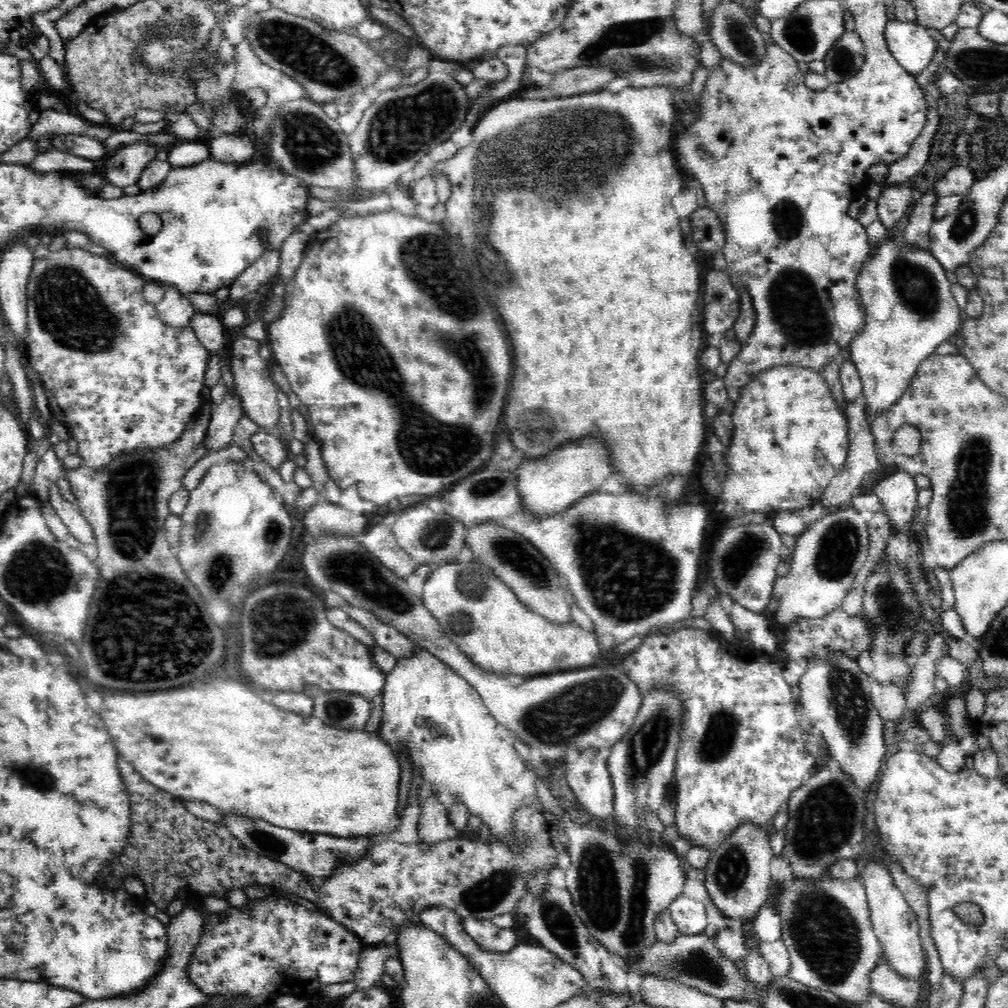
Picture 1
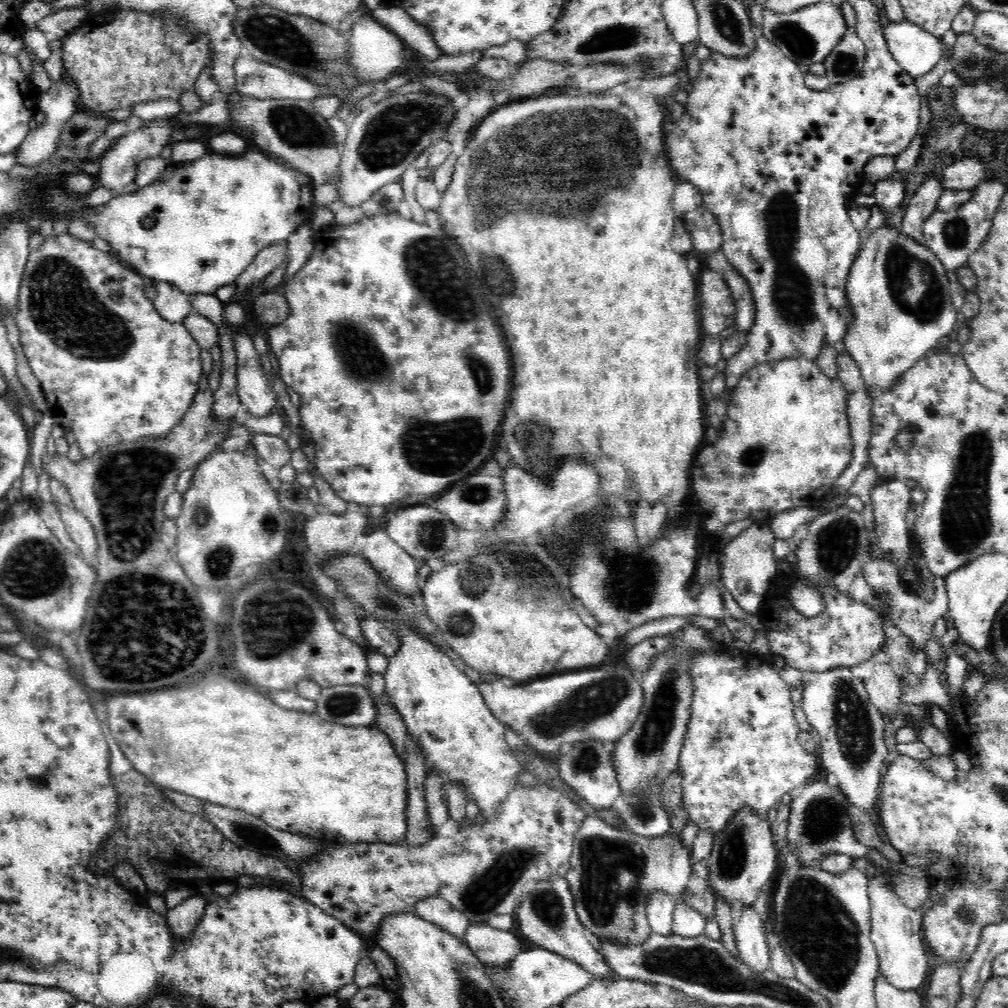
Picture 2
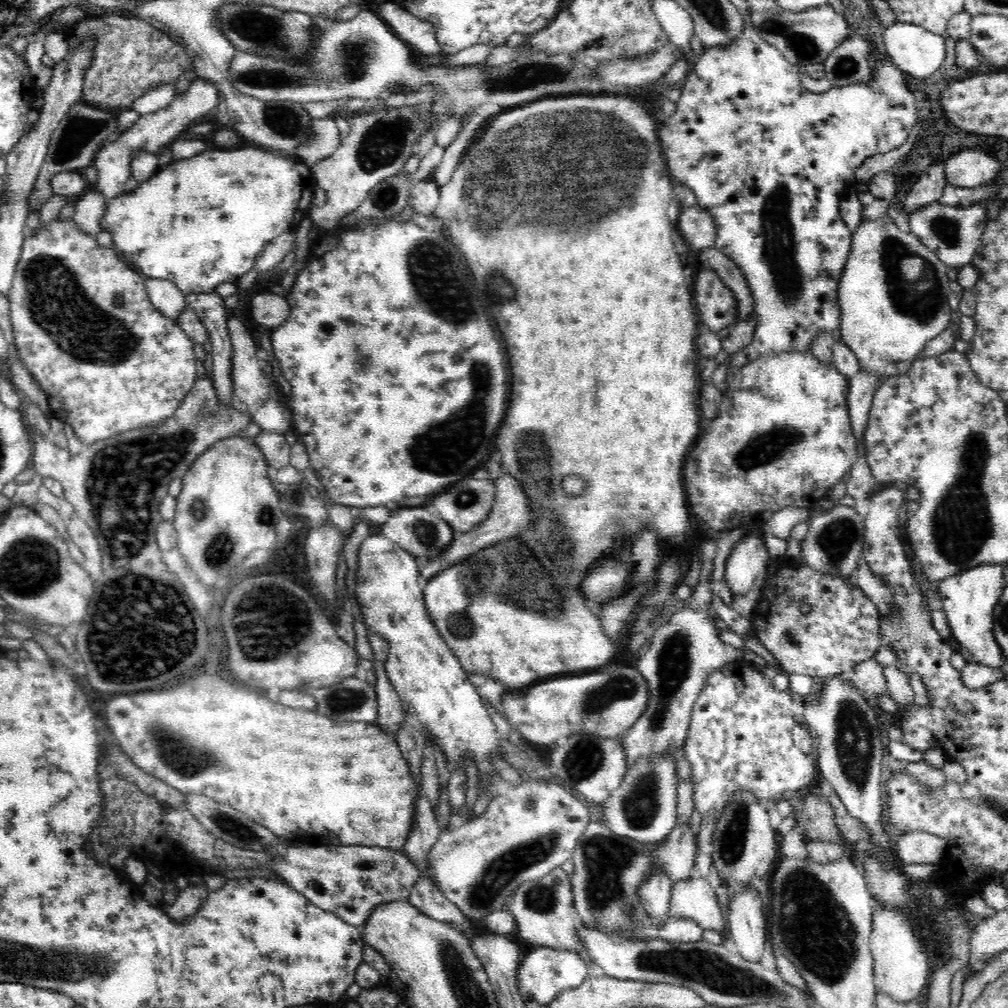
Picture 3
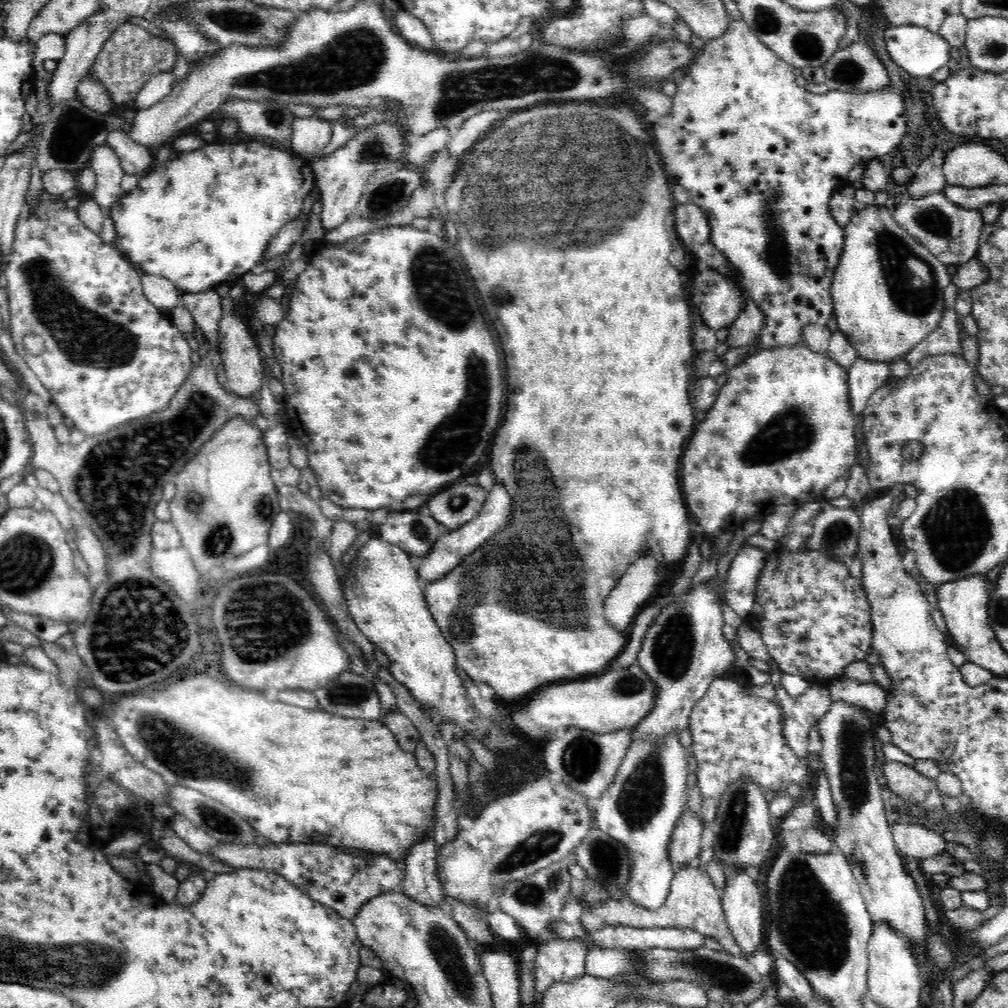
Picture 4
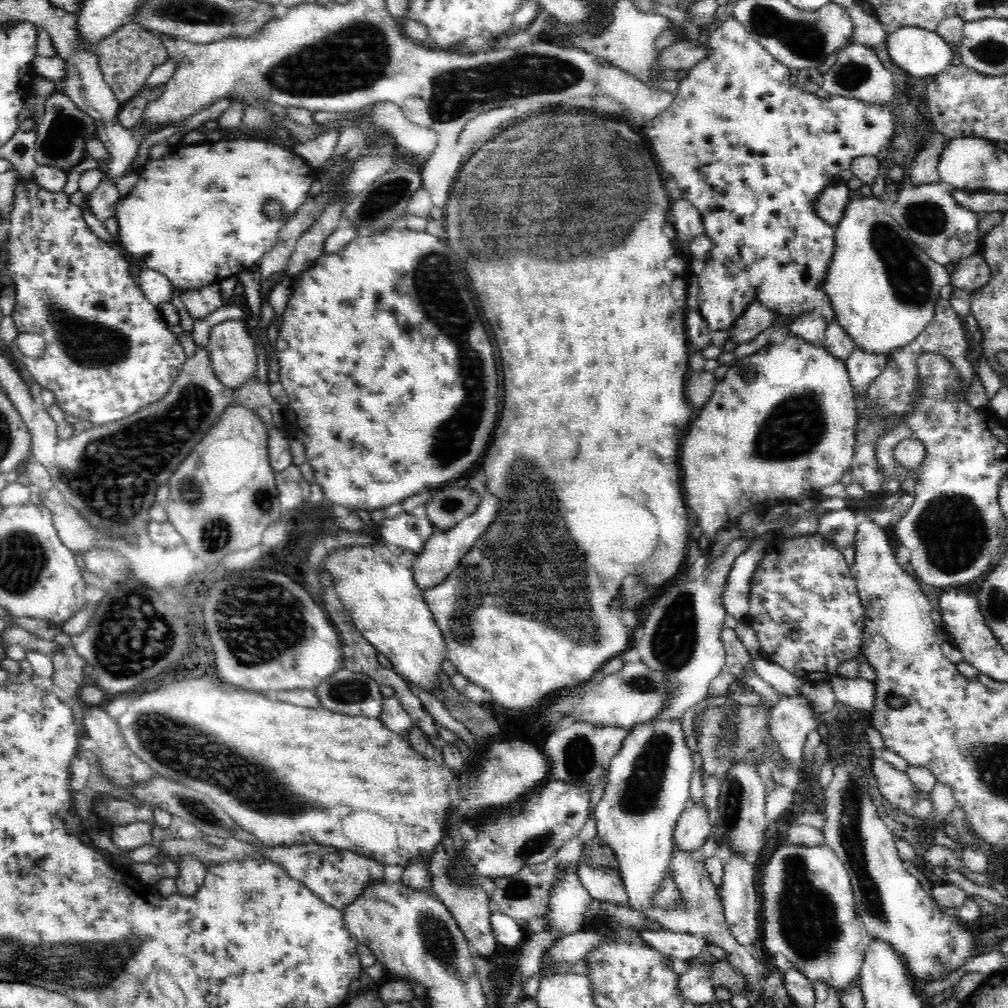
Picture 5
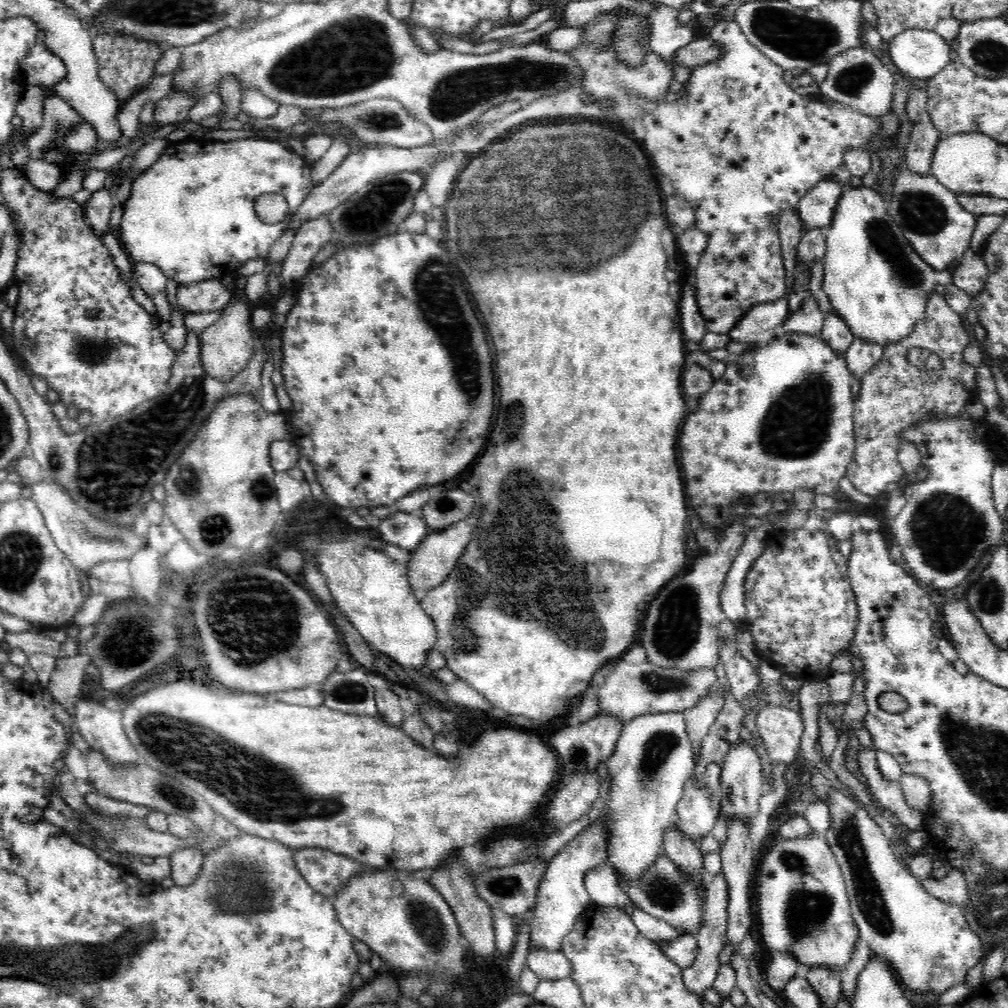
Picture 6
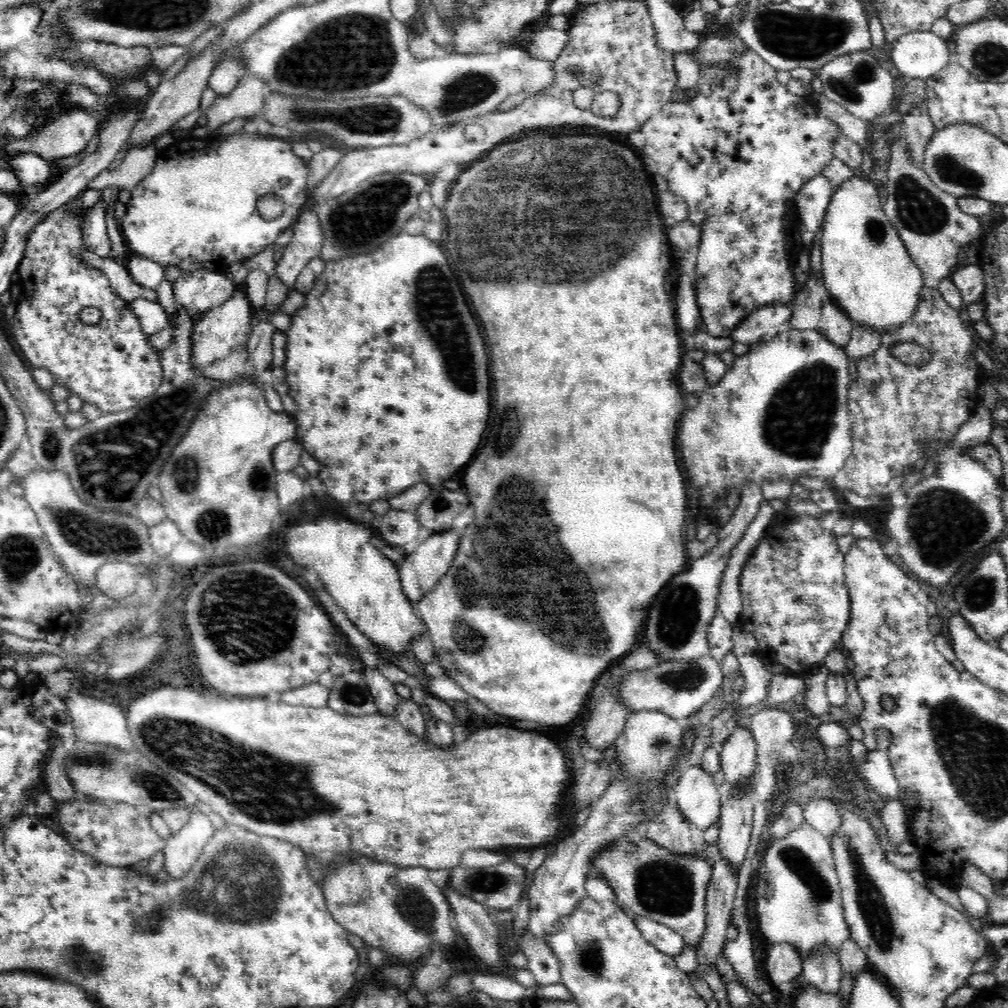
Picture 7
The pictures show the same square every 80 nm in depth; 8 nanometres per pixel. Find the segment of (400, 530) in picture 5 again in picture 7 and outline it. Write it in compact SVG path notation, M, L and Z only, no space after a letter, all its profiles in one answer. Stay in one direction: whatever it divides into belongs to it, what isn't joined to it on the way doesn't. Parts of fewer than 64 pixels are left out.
M390 509L380 517L376 524L387 543L396 544L396 549L414 542L420 534L420 522L415 511L406 512L404 510Z

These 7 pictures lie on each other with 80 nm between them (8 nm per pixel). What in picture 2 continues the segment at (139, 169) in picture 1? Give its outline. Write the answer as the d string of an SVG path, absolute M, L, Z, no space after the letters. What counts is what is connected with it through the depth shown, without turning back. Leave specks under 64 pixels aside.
M168 117L158 121L139 122L135 132L119 137L98 160L100 170L97 185L110 189L114 196L117 196L122 193L125 186L134 183L138 164L142 160L160 155L164 148L172 143L170 134L174 128L177 128L176 122L172 120L173 118Z

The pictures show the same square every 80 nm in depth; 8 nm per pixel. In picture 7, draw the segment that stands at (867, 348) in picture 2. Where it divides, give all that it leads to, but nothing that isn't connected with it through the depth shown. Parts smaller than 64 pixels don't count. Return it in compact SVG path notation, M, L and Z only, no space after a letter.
M854 176L832 192L828 212L822 224L821 277L830 299L850 317L852 325L867 327L878 334L902 327L916 312L920 290L924 288L922 269L912 261L898 229L886 217L880 200L878 186L870 179Z

